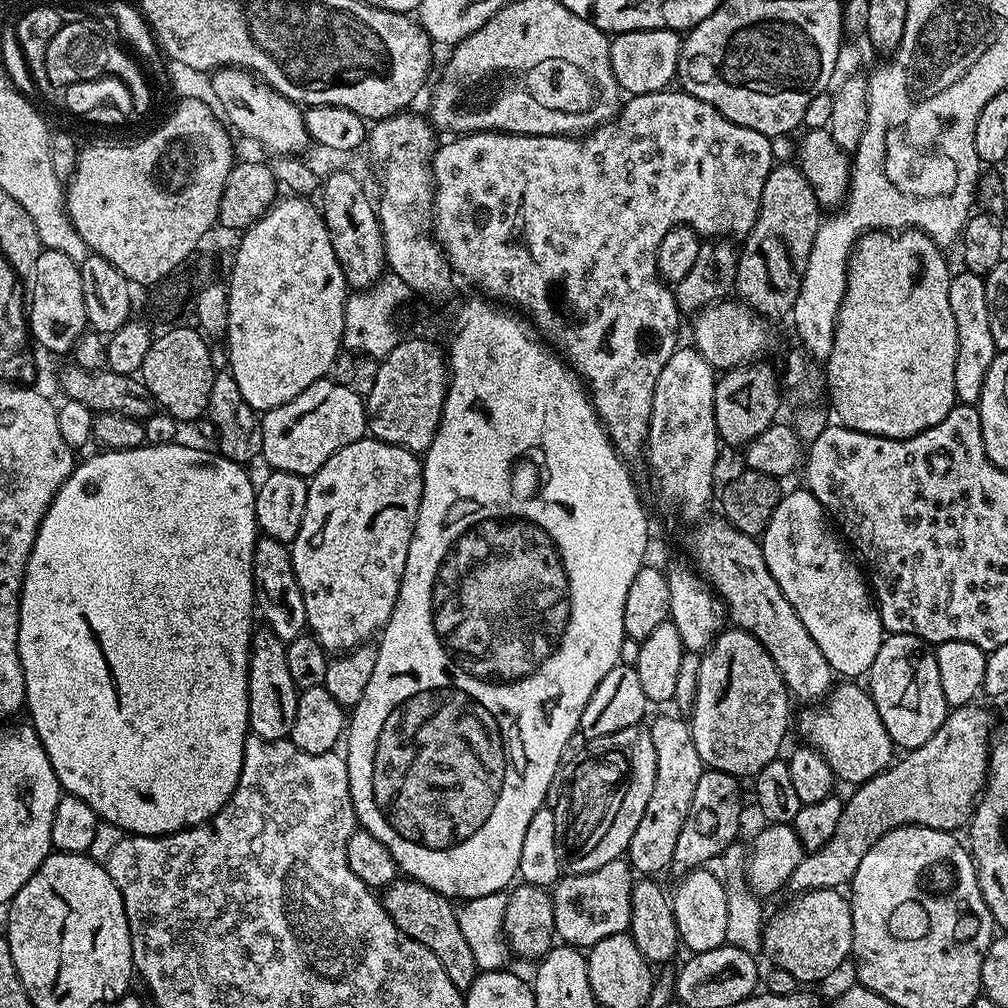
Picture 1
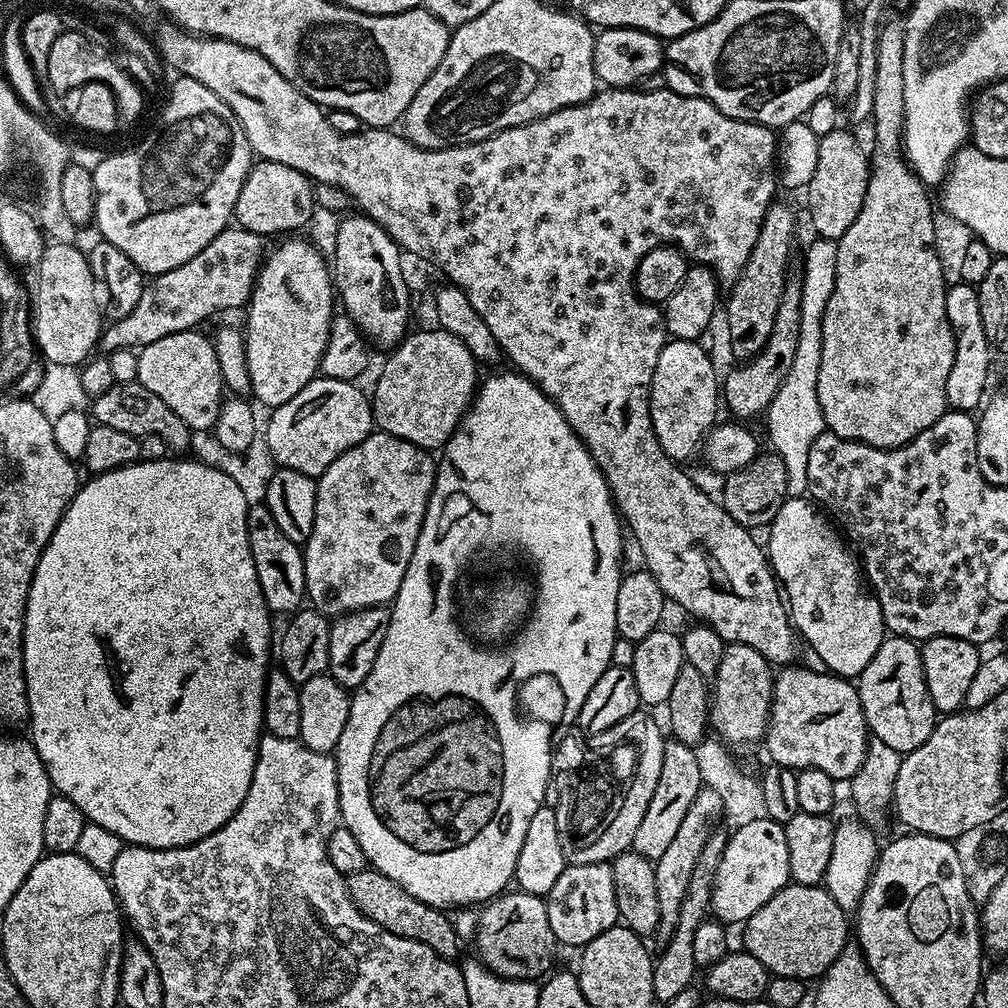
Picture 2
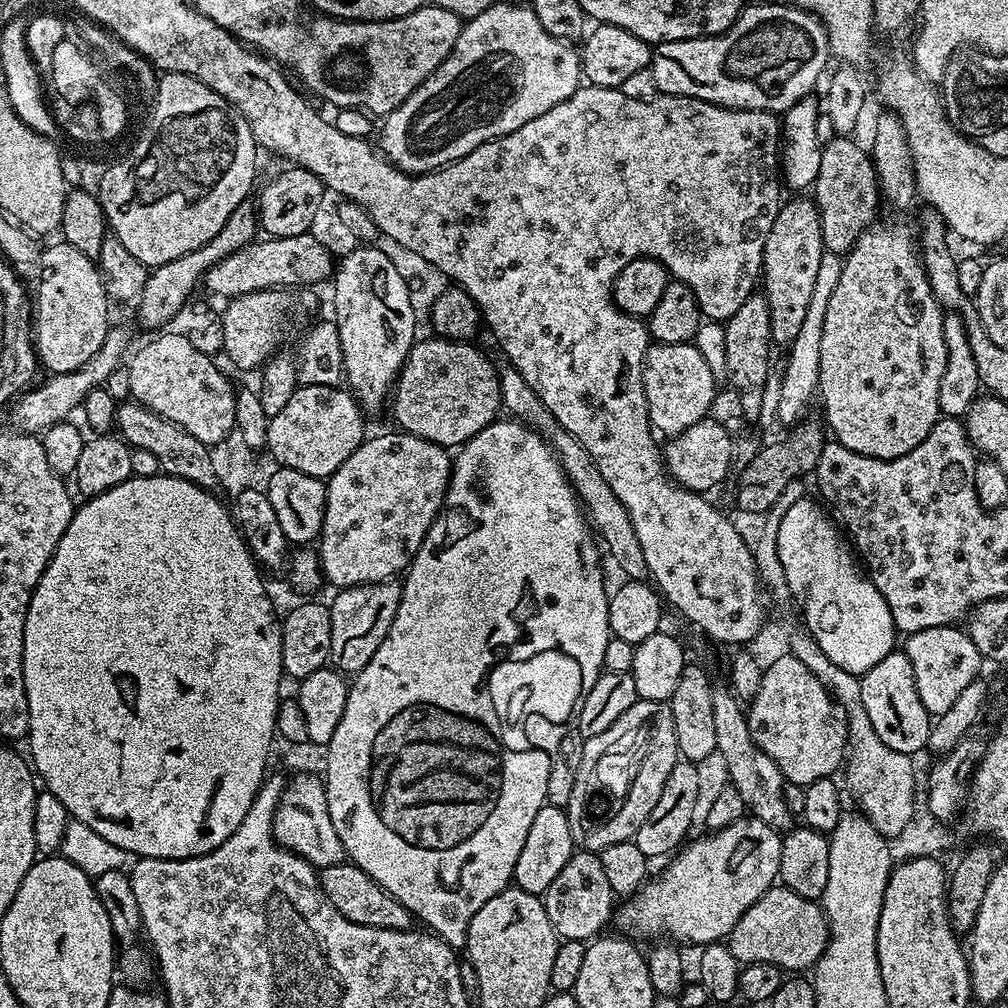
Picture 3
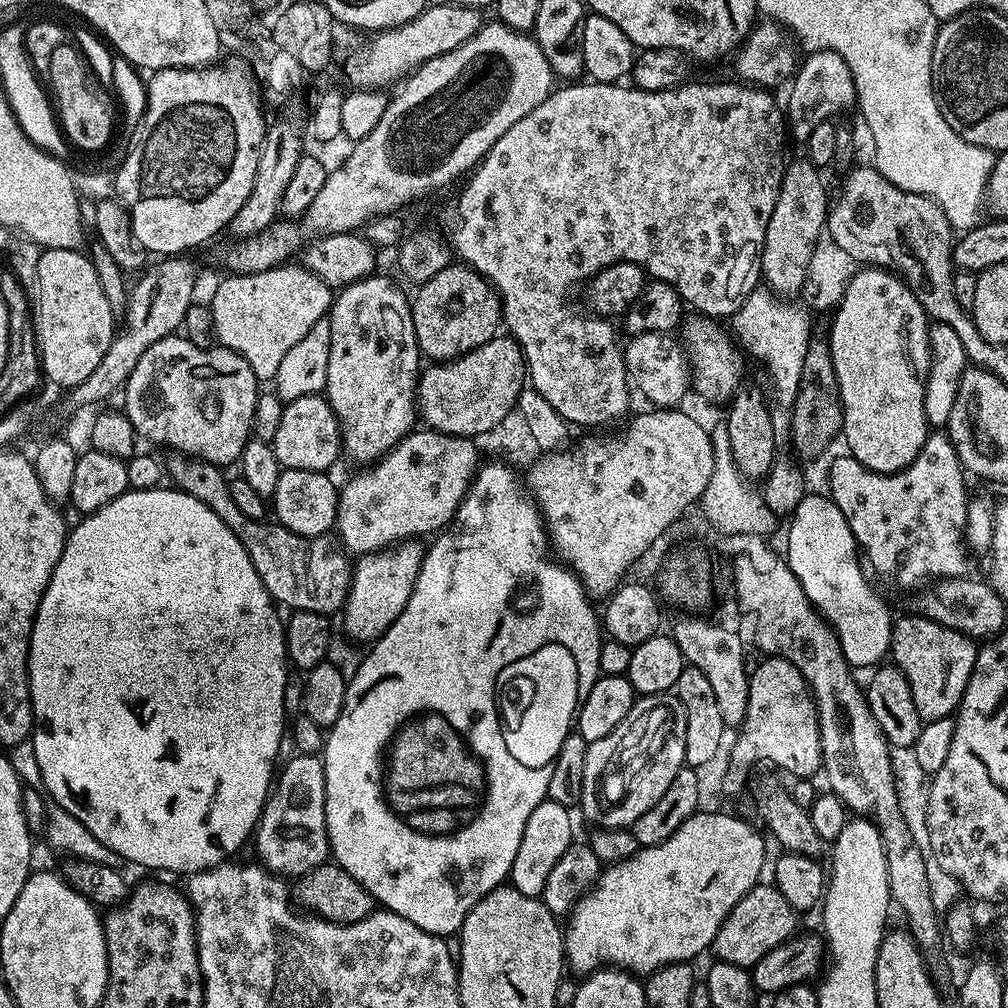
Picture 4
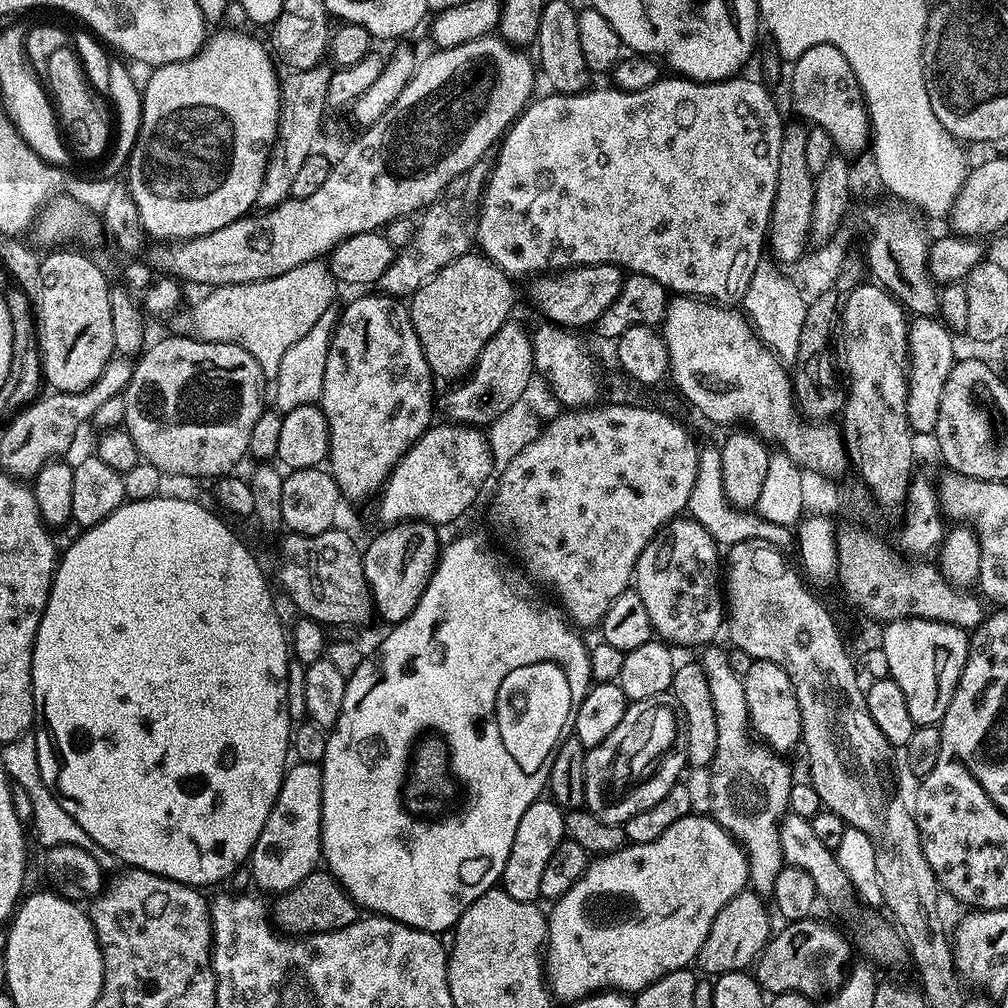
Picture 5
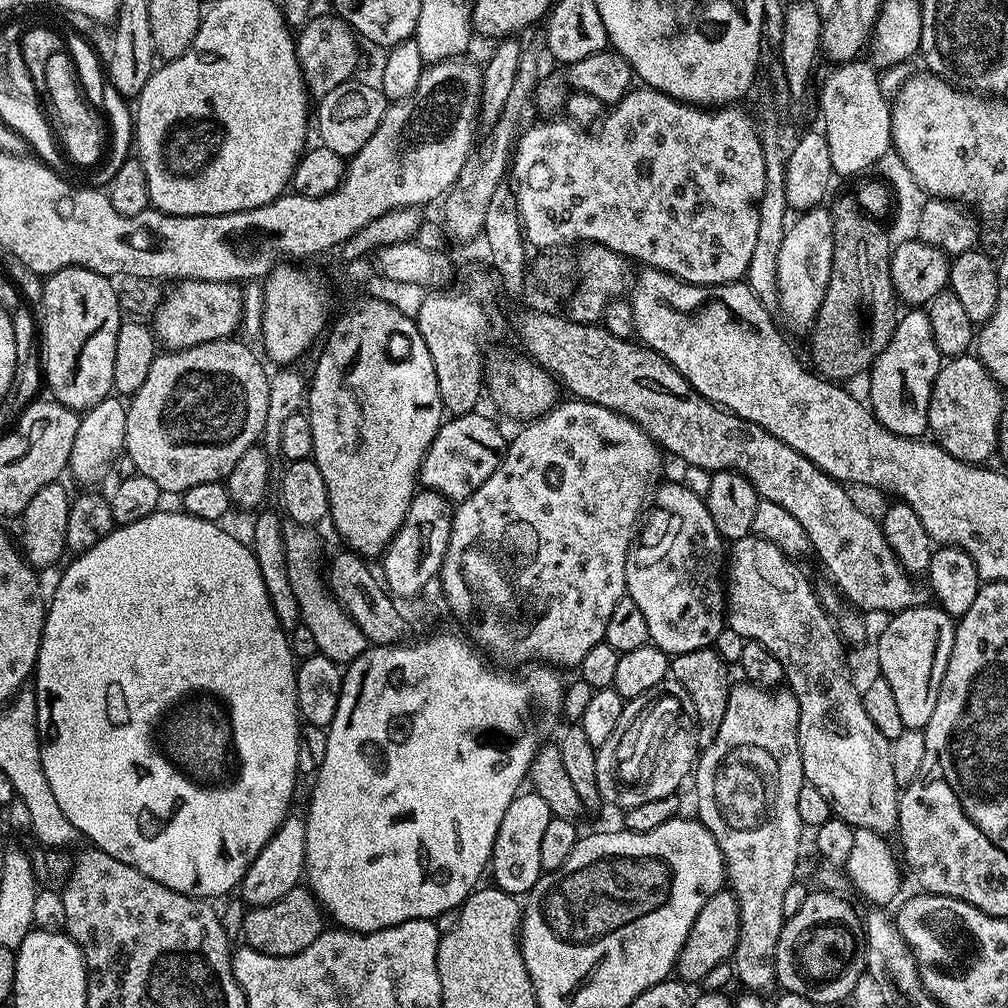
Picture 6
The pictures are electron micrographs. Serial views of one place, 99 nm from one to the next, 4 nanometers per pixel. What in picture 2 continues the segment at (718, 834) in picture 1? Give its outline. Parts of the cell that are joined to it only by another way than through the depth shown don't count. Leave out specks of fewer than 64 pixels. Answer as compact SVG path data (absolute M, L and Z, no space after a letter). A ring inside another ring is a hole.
M701 787L699 794L690 802L690 810L686 810L686 818L682 818L682 826L678 834L670 841L670 847L662 854L662 858L654 861L654 883L658 889L658 910L660 911L660 926L658 936L667 942L676 932L679 922L679 911L682 910L683 898L686 896L687 886L697 865L699 854L703 846L721 823L720 815L724 812L725 797L714 788Z

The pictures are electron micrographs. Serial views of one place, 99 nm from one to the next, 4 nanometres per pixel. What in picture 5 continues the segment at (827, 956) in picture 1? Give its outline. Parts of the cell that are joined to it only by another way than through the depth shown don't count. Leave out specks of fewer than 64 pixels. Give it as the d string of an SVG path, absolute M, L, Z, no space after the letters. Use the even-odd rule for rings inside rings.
M745 890L730 898L730 902L718 910L710 926L710 934L706 934L706 942L702 942L700 953L694 961L701 973L715 978L724 972L747 969L764 951L770 939L770 931L768 932L768 912L759 899L763 900L755 891Z

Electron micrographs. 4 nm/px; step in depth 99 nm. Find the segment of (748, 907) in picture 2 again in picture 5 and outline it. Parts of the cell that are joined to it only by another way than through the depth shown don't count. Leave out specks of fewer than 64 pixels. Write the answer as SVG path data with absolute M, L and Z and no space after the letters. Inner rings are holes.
M696 815L683 816L681 820L674 822L674 826L670 826L670 830L666 830L661 836L654 838L654 842L646 842L645 844L628 842L616 852L597 855L574 884L553 903L556 905L553 906L552 913L549 911L546 916L548 922L546 983L551 995L557 1001L569 1000L569 1002L575 1002L584 999L586 996L603 993L605 990L615 990L620 994L635 994L641 992L646 986L650 986L658 978L662 978L679 968L687 968L695 961L696 956L700 953L702 942L706 942L706 934L710 934L710 926L714 922L718 910L722 910L722 906L726 906L726 902L730 902L730 898L734 898L740 892L745 891L750 884L748 857L744 855L743 848L737 844L736 840L719 822L712 819L711 815Z

